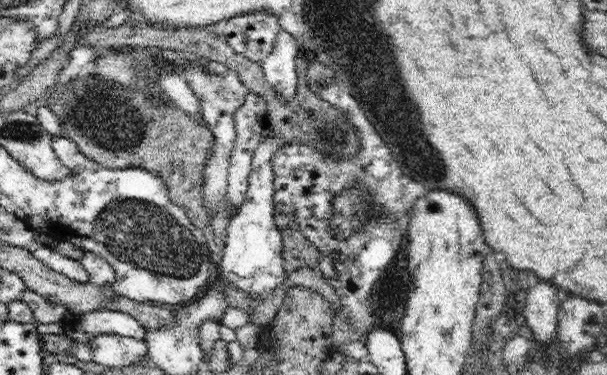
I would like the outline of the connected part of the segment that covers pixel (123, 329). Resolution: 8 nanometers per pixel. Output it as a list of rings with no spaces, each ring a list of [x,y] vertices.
[[[113,309],[75,314],[64,323],[65,334],[74,341],[86,344],[98,335],[114,334],[144,341],[147,330],[136,318]]]

